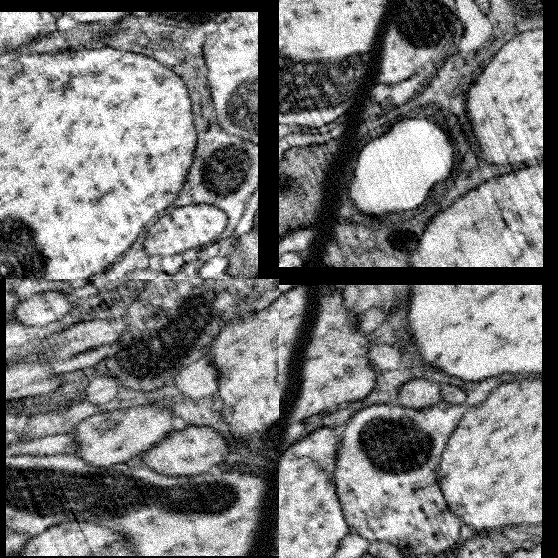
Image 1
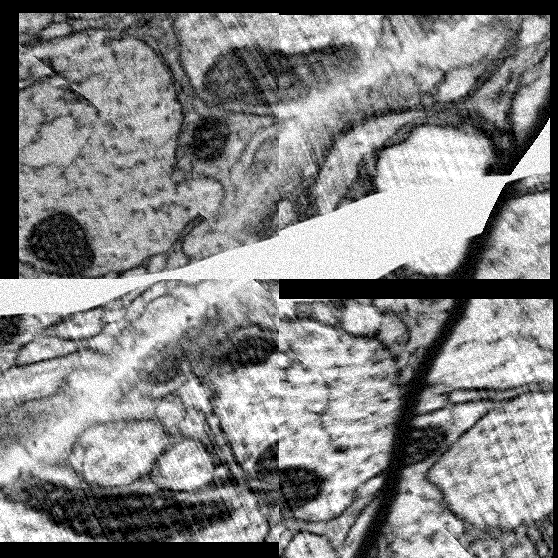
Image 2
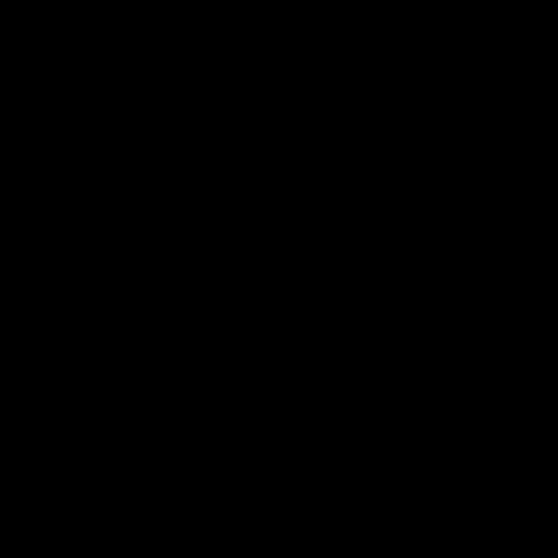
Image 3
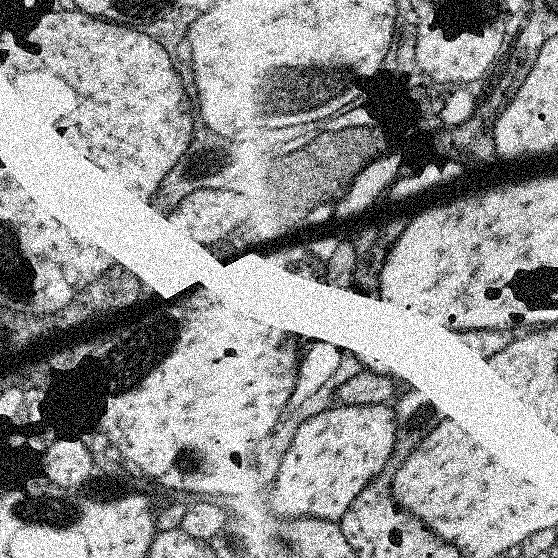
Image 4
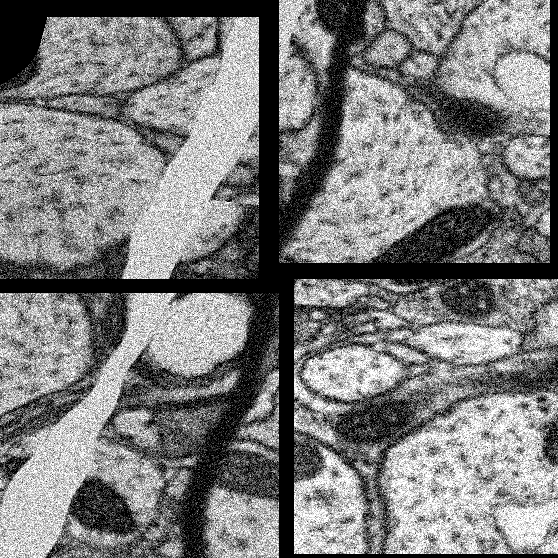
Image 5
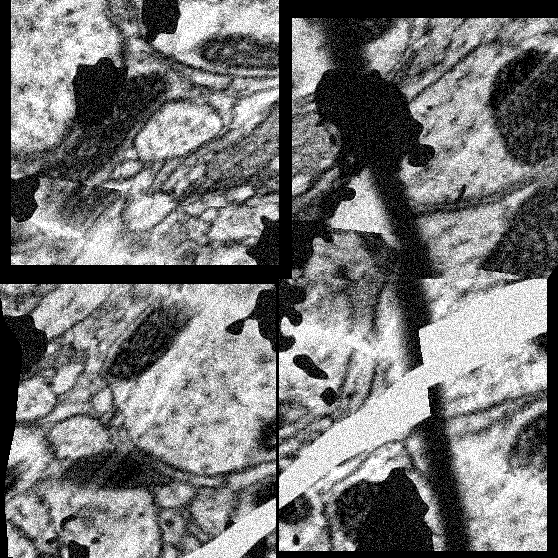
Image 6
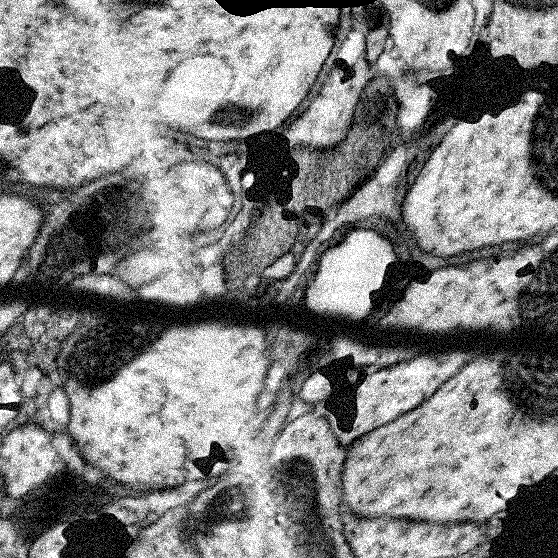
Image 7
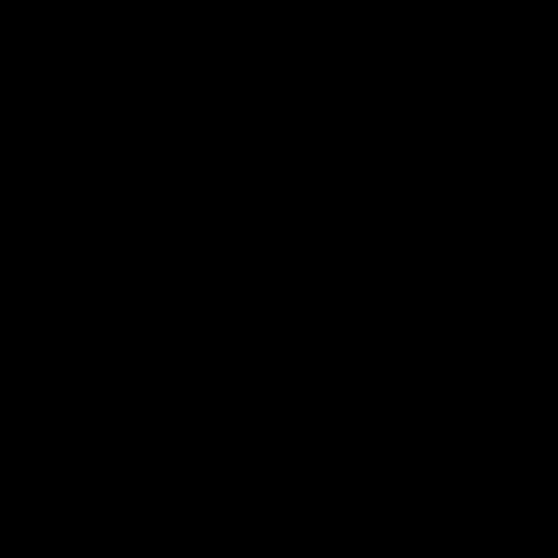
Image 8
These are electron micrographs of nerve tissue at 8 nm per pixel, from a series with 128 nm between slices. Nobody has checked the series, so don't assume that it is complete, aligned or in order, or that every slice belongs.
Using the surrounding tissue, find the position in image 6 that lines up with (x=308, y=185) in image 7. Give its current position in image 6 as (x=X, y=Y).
(x=324, y=132)

